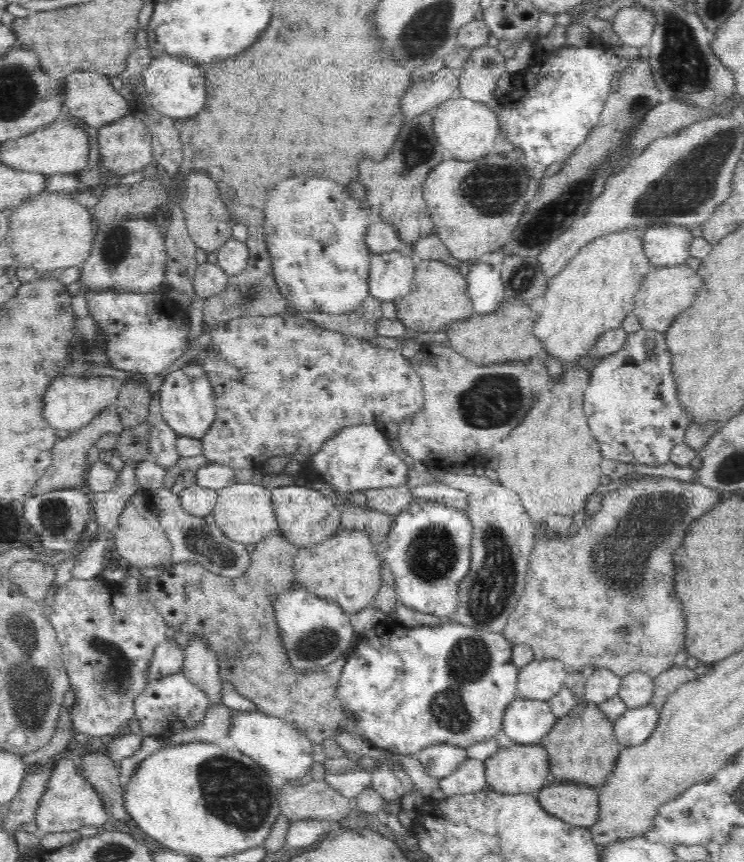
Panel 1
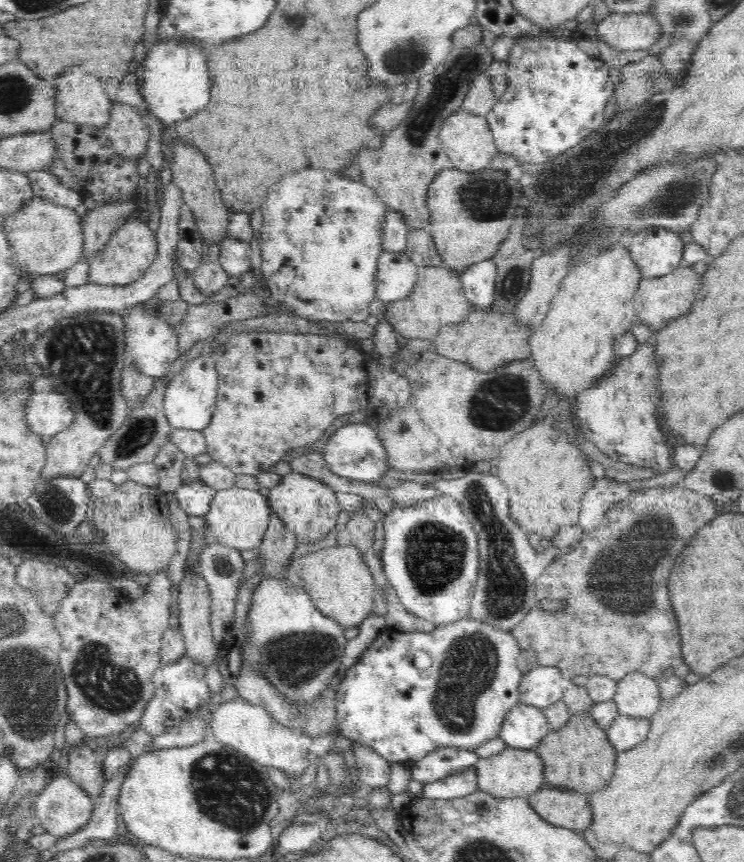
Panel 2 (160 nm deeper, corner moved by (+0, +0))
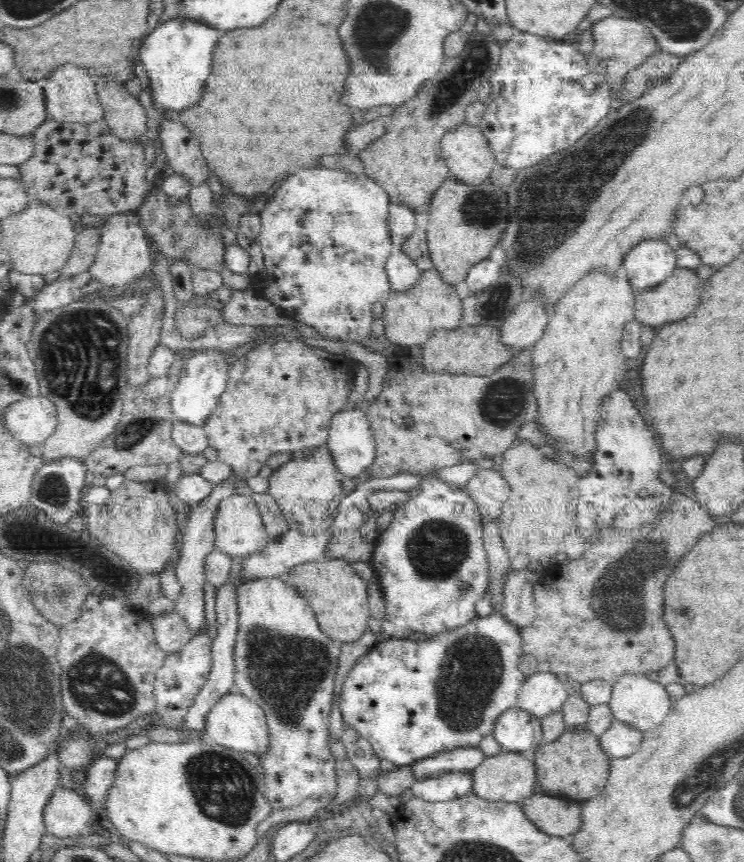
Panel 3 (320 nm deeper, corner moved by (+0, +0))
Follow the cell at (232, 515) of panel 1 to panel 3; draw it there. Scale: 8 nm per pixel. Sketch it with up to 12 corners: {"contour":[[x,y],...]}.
{"contour":[[251,496],[224,498],[215,547],[230,557],[262,551],[269,537]]}

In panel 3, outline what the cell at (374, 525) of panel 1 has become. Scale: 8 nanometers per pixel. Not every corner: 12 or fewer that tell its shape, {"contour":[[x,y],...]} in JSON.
{"contour":[[360,532],[332,534],[322,559],[369,563],[374,542]]}

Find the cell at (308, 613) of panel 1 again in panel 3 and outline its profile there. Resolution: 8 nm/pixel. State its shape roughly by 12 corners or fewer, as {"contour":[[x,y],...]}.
{"contour":[[284,577],[242,579],[234,691],[276,810],[336,796],[342,642]]}

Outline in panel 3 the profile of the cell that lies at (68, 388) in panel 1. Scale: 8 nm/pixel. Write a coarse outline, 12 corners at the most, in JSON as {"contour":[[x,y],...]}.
{"contour":[[22,398],[3,414],[9,433],[26,446],[56,428],[54,403]]}

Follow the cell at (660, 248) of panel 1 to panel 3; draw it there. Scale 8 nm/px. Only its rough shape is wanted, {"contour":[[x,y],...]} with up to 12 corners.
{"contour":[[672,240],[634,246],[626,276],[635,292],[666,282],[678,268]]}

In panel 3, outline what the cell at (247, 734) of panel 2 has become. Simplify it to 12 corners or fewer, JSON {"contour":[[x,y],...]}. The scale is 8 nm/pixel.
{"contour":[[231,691],[206,714],[206,739],[263,755],[265,712]]}

